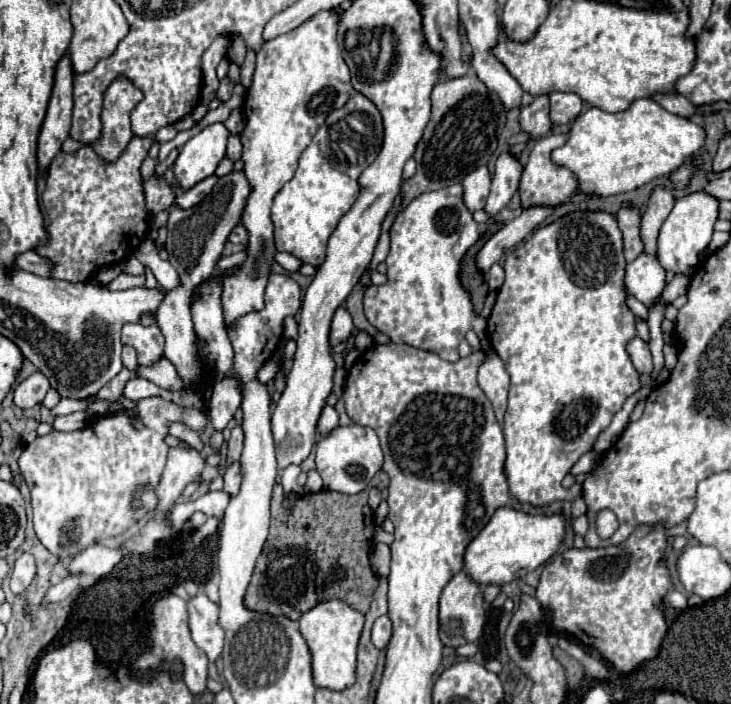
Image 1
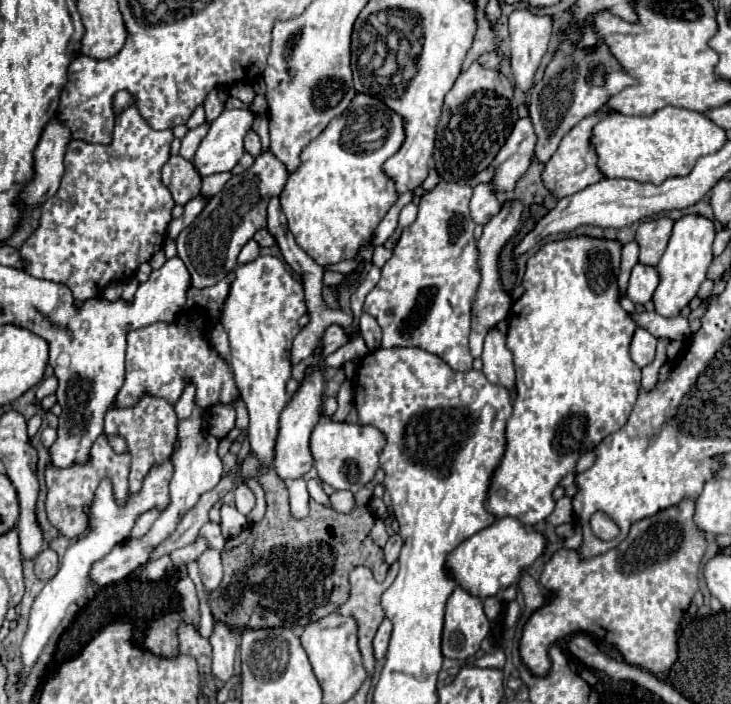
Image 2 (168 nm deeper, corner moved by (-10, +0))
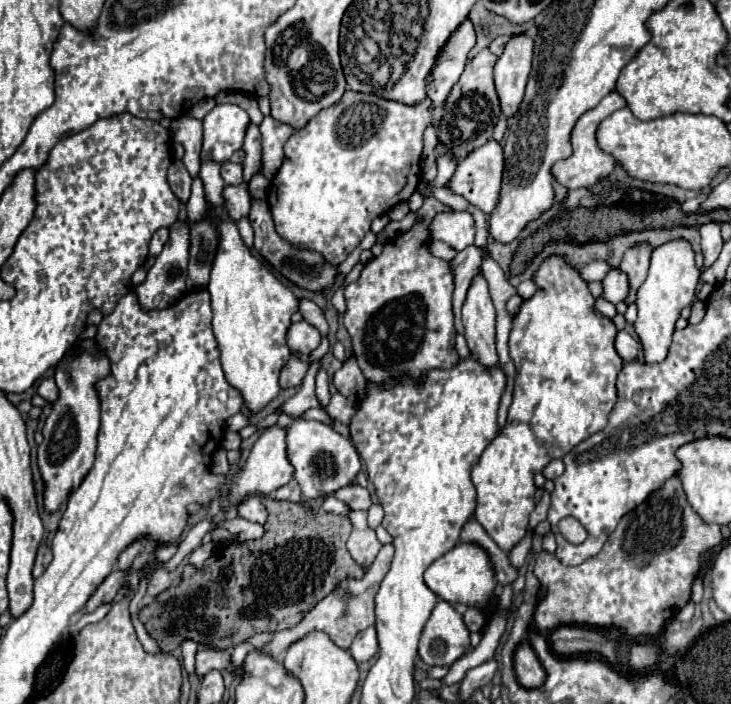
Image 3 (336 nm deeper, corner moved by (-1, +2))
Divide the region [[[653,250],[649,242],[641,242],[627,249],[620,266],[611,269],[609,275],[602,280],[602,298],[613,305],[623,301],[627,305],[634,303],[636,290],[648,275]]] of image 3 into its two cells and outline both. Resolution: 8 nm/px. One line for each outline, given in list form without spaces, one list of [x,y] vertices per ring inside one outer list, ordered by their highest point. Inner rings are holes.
[[[641,242],[627,249],[622,257],[619,269],[625,272],[631,284],[629,296],[624,300],[627,305],[634,303],[634,300],[636,300],[636,290],[646,280],[653,250],[653,246],[649,242]]]
[[[611,269],[609,275],[605,276],[602,280],[603,283],[603,296],[602,298],[607,300],[613,305],[623,302],[627,296],[629,296],[629,291],[631,291],[631,284],[629,278],[626,276],[625,272],[619,269]]]

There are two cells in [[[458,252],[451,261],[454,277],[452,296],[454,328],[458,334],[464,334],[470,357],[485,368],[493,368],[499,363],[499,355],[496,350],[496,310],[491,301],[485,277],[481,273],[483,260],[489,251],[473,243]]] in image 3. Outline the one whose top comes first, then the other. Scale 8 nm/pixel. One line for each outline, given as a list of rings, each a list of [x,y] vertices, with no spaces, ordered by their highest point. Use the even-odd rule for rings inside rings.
[[[474,243],[466,246],[464,250],[458,251],[452,259],[454,291],[452,296],[452,305],[454,312],[454,328],[458,334],[464,334],[465,330],[462,324],[462,307],[466,300],[467,291],[471,287],[473,278],[481,273],[481,266],[488,249],[476,246]]]
[[[485,277],[473,278],[462,307],[462,324],[470,357],[485,368],[498,366],[496,350],[496,310]]]

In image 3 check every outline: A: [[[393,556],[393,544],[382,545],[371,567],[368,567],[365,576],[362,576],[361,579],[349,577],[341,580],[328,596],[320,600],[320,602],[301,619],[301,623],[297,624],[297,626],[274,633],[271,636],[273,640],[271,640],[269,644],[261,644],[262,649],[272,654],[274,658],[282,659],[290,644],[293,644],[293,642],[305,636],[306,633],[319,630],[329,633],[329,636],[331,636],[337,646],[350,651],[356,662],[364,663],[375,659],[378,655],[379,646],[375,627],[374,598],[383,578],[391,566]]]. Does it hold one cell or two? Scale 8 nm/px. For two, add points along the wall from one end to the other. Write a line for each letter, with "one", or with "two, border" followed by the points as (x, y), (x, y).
A: two, border (374, 625), (371, 624), (363, 629), (352, 640), (349, 646), (350, 650)

